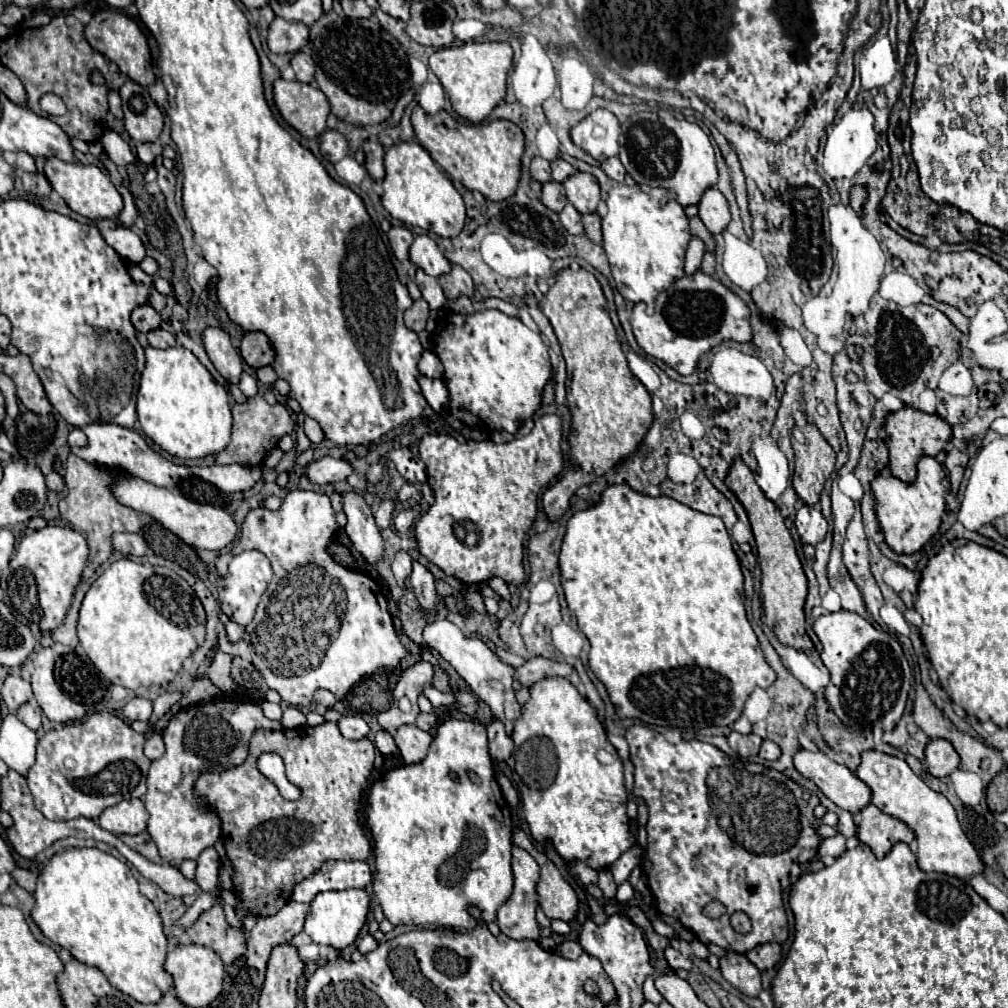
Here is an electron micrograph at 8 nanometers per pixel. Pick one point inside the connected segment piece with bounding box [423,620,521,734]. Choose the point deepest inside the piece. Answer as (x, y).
(492, 680)

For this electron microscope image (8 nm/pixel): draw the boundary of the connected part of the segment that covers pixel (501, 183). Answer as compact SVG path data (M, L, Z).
M421 106L411 112L411 124L419 144L431 154L431 158L467 190L477 190L489 200L505 200L515 194L523 156L523 132L509 120L493 120L487 124L461 124L445 110L427 114Z

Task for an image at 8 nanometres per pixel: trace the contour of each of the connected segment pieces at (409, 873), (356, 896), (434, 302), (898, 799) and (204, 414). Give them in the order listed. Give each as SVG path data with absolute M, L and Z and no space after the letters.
M443 718L437 724L437 734L425 760L399 766L369 788L363 816L375 842L373 892L381 902L385 918L393 926L435 924L443 928L471 930L477 924L467 912L467 906L471 904L481 908L487 924L497 918L497 908L513 892L513 826L509 806L493 778L493 766L487 752L487 728L483 724L465 718Z
M351 888L341 892L321 892L311 900L311 908L305 918L305 932L311 936L315 944L325 944L343 950L355 942L361 926L365 924L367 912L369 912L369 896L365 894L365 890Z
M417 270L415 282L417 282L423 298L429 302L429 308L431 308L431 310L439 310L439 308L447 302L445 294L441 292L441 288L439 288L439 284L437 284L437 278L425 274L423 270Z
M869 750L861 754L861 764L855 774L871 788L873 806L885 814L891 814L893 818L899 818L913 830L919 844L917 862L923 872L943 872L957 878L971 878L973 874L981 874L983 864L979 854L961 830L951 802L939 792L933 792L917 774L913 774L905 760Z
M183 346L165 350L145 348L145 372L137 392L137 414L145 436L169 456L183 460L219 454L231 440L233 418L225 388Z

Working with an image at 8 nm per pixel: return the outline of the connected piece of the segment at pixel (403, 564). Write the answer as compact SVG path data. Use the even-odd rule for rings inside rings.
M397 552L391 568L399 582L405 582L411 576L411 564L413 564L413 558L407 552Z

